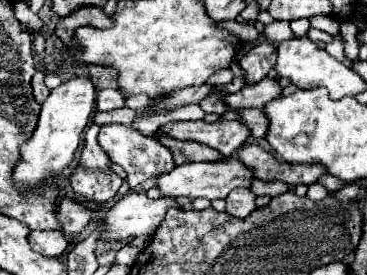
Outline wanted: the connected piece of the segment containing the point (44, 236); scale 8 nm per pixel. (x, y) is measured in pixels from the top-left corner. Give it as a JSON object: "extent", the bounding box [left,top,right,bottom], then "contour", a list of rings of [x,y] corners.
{"extent":[28,231,70,257],"contour":[[[32,231],[28,241],[34,251],[46,257],[60,257],[70,247],[60,231]]]}

